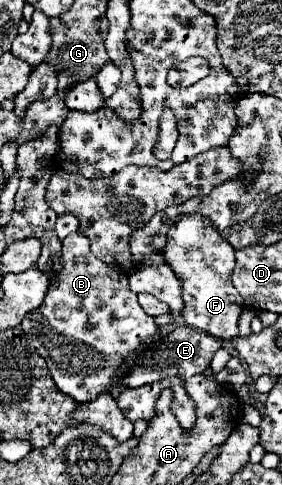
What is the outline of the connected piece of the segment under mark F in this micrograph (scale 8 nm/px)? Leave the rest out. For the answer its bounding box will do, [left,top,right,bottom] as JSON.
[166,215,244,337]

